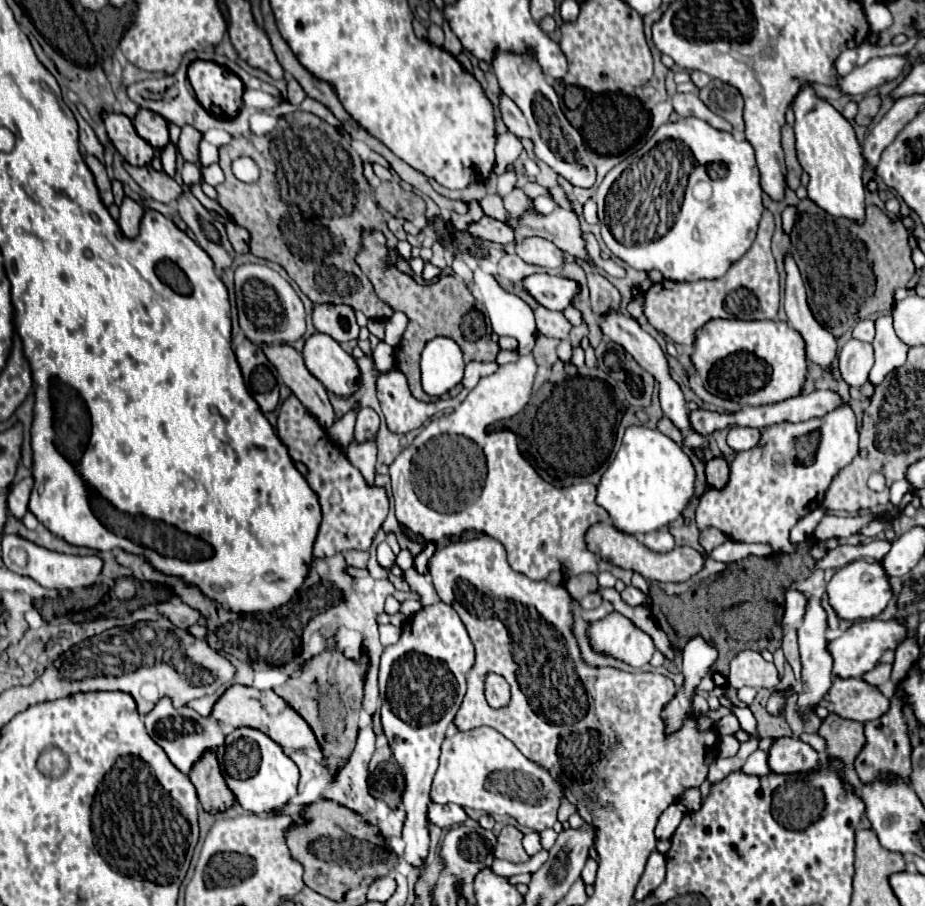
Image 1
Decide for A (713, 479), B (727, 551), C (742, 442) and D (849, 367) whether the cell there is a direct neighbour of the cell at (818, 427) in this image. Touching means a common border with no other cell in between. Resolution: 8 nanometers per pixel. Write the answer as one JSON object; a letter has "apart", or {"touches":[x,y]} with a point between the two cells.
{"A":{"touches":[726,483]},"B":{"touches":[737,540]},"C":{"touches":[753,446]},"D":"apart"}

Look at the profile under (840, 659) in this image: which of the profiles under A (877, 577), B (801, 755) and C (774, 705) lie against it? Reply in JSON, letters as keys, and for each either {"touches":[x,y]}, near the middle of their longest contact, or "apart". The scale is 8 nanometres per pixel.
{"A":{"touches":[864,619]},"B":"apart","C":"apart"}

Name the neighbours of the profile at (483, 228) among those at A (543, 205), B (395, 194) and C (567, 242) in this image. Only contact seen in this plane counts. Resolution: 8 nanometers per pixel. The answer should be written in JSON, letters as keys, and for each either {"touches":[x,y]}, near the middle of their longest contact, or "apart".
{"A":"apart","B":"apart","C":{"touches":[513,229]}}

